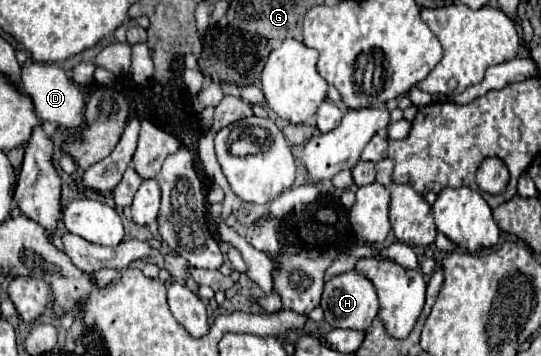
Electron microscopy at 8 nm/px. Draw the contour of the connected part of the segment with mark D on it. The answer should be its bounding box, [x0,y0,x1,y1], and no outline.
[21,62,85,130]

